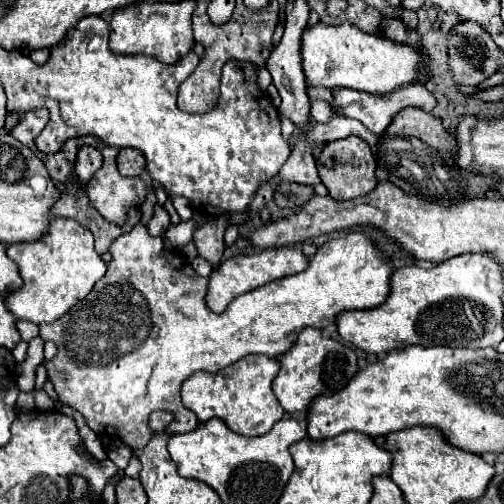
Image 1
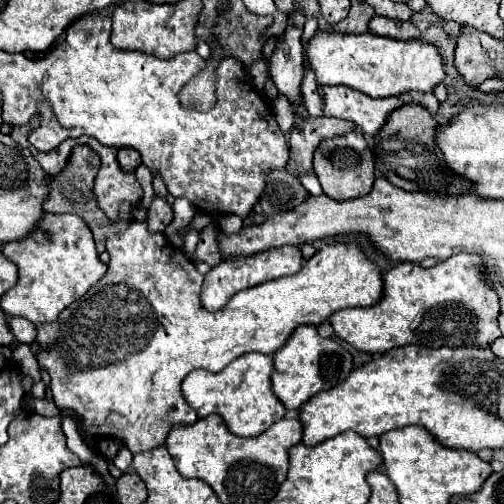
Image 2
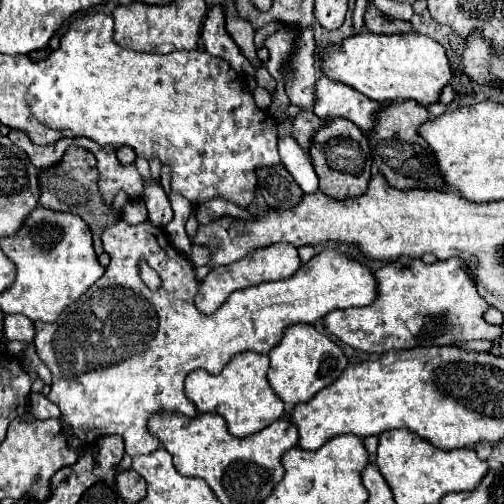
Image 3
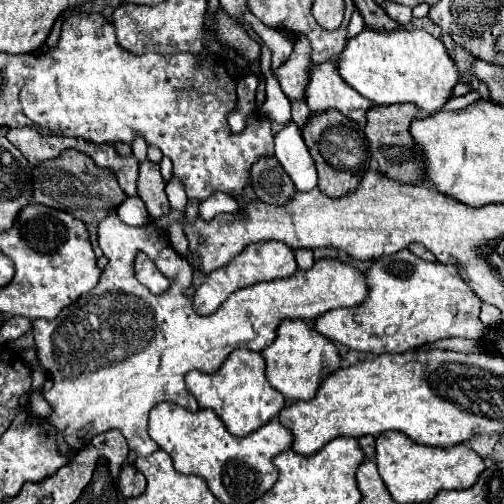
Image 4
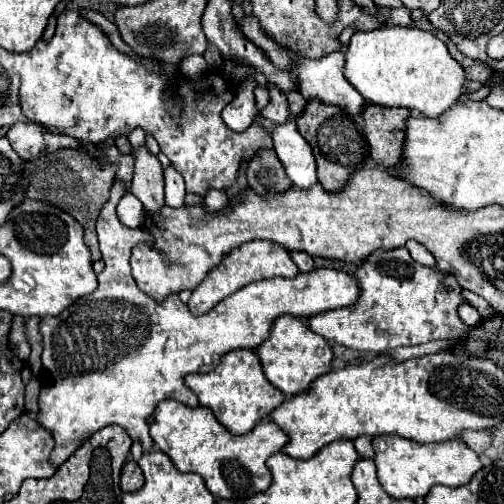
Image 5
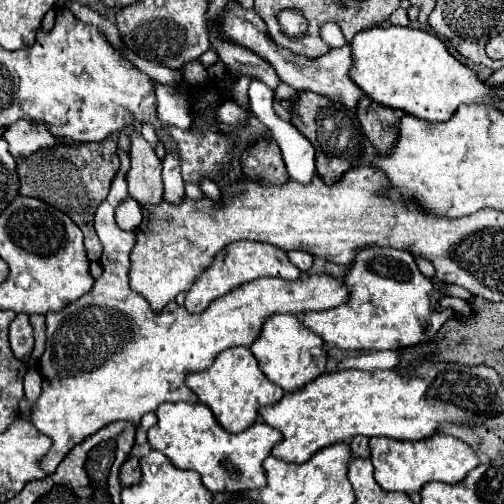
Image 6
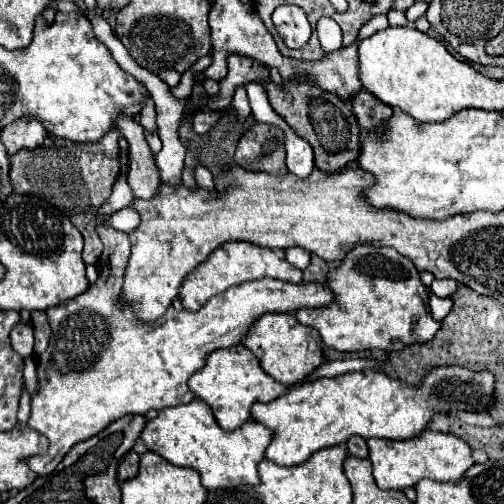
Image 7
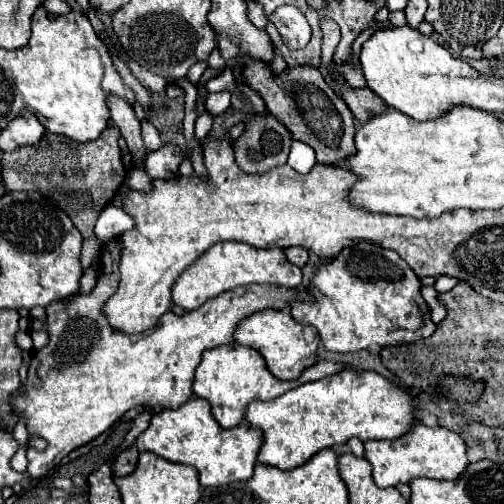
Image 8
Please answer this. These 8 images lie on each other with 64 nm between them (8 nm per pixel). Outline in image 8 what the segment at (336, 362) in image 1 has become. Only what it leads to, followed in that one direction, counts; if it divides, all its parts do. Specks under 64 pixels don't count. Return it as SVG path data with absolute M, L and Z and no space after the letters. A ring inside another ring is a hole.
M266 308L254 312L252 316L238 322L234 330L234 340L258 350L264 356L268 370L280 380L296 380L308 366L312 366L318 360L316 348L320 344L320 338L316 328L296 322L288 310Z

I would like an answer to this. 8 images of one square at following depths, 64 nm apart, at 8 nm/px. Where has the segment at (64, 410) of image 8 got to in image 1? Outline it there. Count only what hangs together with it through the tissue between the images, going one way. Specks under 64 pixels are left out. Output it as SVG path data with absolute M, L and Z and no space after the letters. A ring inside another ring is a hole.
M142 222L128 234L118 236L108 252L112 254L108 272L92 288L92 292L56 322L40 324L40 336L58 346L56 356L52 360L44 360L42 364L54 384L60 404L68 404L78 410L86 418L88 426L100 436L112 436L126 442L128 432L128 446L134 452L142 450L148 440L152 440L154 432L148 420L156 410L174 414L168 434L190 432L198 426L198 418L182 404L180 398L180 386L190 374L200 370L216 374L248 354L278 358L294 344L302 328L326 328L328 324L334 324L336 314L344 310L368 310L380 306L390 292L388 278L392 274L390 264L384 254L374 248L372 240L362 232L352 232L320 246L304 272L254 288L252 292L238 296L222 314L214 314L204 302L208 278L198 276L178 250L166 250L164 240L150 236Z

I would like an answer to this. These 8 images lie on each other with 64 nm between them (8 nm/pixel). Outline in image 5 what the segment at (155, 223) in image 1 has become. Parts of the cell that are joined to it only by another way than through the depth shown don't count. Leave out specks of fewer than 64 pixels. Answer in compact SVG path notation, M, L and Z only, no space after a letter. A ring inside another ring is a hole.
M146 146L134 148L132 156L134 156L134 176L128 192L132 192L148 212L156 212L164 206L162 164Z

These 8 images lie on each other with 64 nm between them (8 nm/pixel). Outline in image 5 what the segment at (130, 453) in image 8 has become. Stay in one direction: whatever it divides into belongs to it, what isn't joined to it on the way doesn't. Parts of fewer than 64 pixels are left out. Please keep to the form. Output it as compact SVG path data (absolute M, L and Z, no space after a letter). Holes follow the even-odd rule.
M128 460L122 468L122 480L120 480L120 486L124 492L134 492L138 490L140 486L144 484L144 476L142 476L142 470L140 466L134 462L134 460Z

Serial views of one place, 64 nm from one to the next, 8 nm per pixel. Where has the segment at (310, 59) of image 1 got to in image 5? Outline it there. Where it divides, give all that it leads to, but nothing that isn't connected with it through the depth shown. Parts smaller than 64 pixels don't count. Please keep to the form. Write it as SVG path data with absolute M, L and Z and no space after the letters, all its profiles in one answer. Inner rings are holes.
M386 24L382 28L370 30L370 32L356 32L350 38L350 44L346 48L346 66L344 76L348 82L372 104L390 106L390 108L408 108L414 110L426 118L440 118L448 108L452 108L460 96L470 94L466 86L466 72L464 68L448 54L448 48L442 40L438 40L432 32L420 30L420 28L402 28Z

